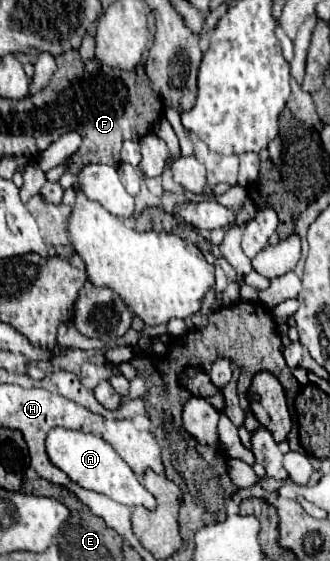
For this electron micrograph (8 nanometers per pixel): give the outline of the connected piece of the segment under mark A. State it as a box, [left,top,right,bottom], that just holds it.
[47,427,155,509]

